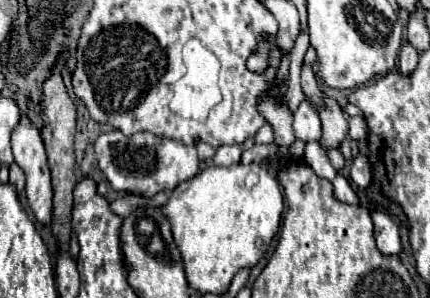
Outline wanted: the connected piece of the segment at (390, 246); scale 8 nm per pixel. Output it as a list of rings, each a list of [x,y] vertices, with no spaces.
[[[373,210],[371,218],[375,224],[377,248],[387,256],[397,256],[401,252],[401,236],[399,236],[397,224],[391,220],[391,216],[379,210]]]

